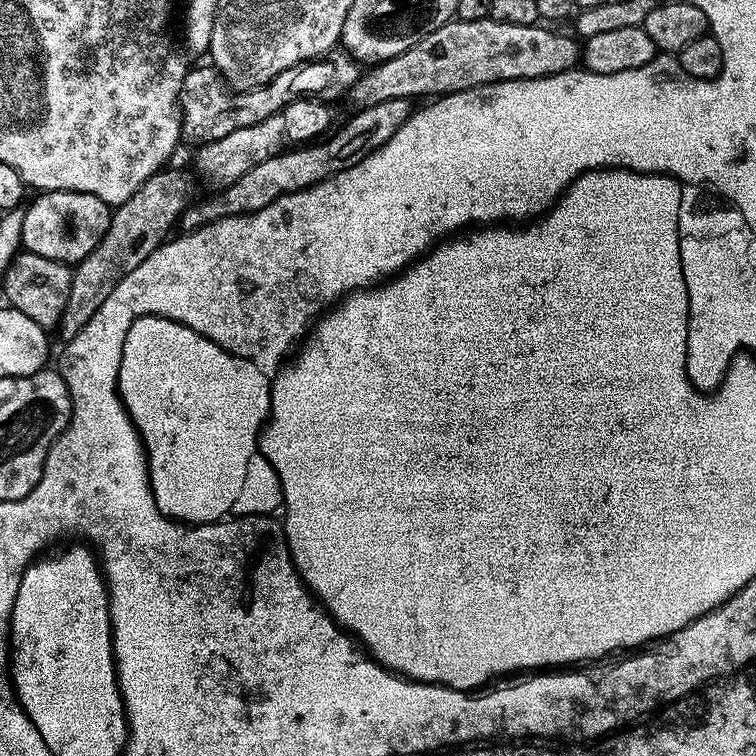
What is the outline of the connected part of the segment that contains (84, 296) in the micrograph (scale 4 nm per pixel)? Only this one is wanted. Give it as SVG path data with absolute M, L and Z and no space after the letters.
M165 166L146 178L146 182L142 182L142 186L138 186L126 202L115 205L110 226L106 234L102 234L102 242L98 242L98 246L94 246L94 250L90 250L90 254L75 265L70 298L66 298L66 308L62 310L58 325L61 341L72 340L74 334L78 334L78 330L82 330L82 326L98 314L98 306L110 298L110 290L114 290L114 286L118 286L130 270L142 266L142 262L146 262L146 258L150 258L150 254L154 254L154 250L169 239L171 232L168 231L177 227L185 208L197 199L197 177L189 169L188 173L184 168L172 167Z

